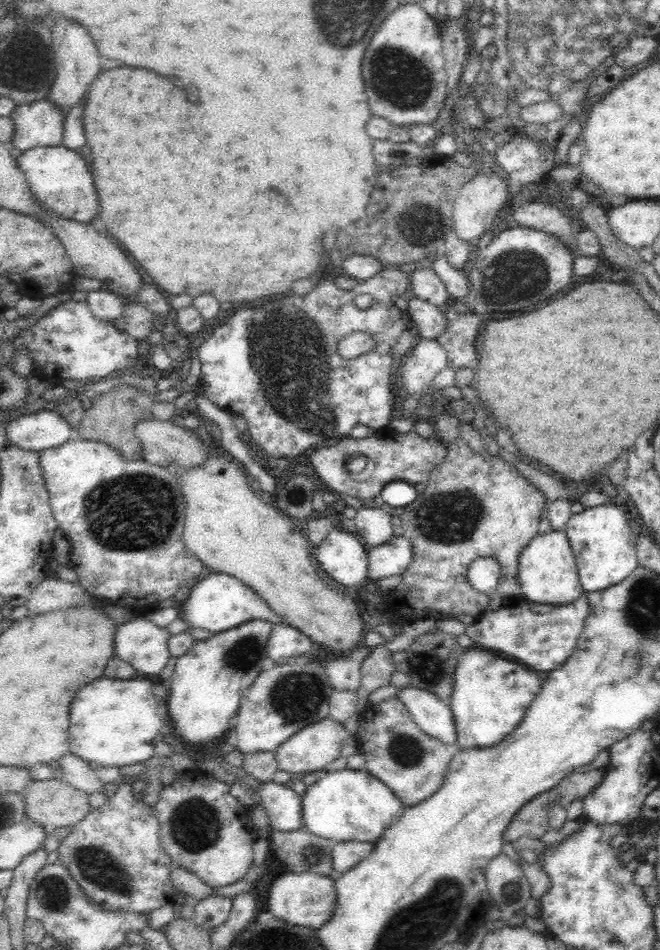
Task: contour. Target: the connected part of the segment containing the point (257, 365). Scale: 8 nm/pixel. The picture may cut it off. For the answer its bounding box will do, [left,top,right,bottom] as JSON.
[195,265,410,458]

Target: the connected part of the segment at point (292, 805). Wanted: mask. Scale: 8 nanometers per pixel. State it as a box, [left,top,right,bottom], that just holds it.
[253,781,303,832]

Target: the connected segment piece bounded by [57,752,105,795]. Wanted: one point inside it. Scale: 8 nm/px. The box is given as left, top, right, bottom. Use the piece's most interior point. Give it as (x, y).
(76, 772)

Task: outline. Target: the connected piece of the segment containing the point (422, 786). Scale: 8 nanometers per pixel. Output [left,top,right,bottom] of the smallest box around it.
[356,697,455,806]

